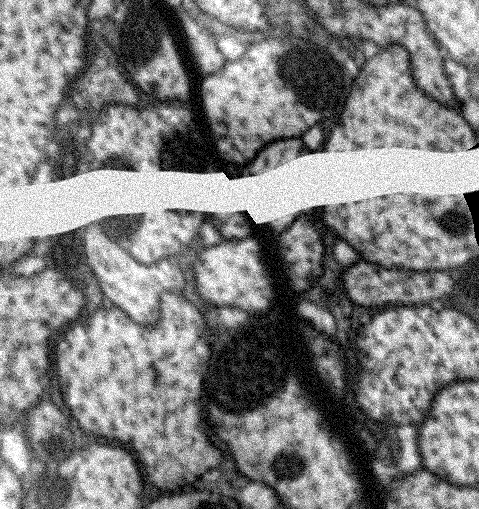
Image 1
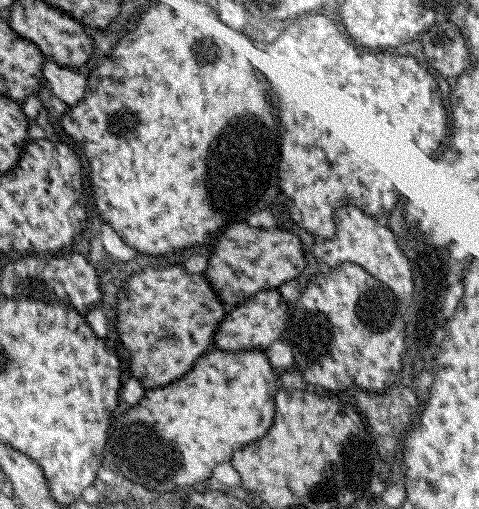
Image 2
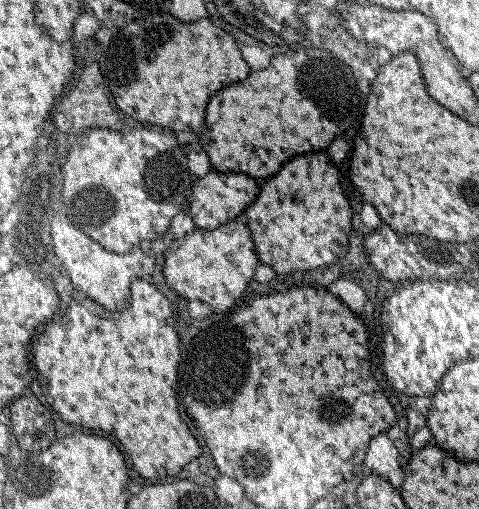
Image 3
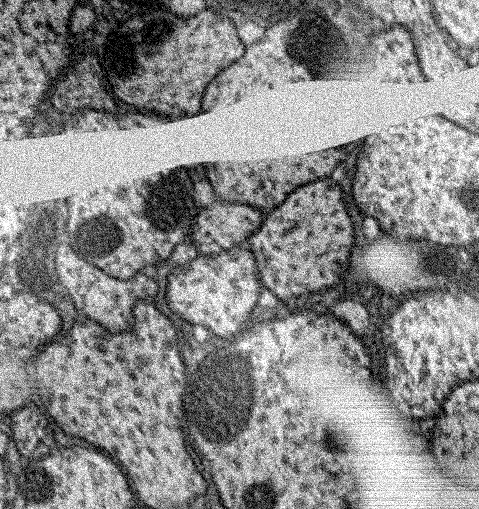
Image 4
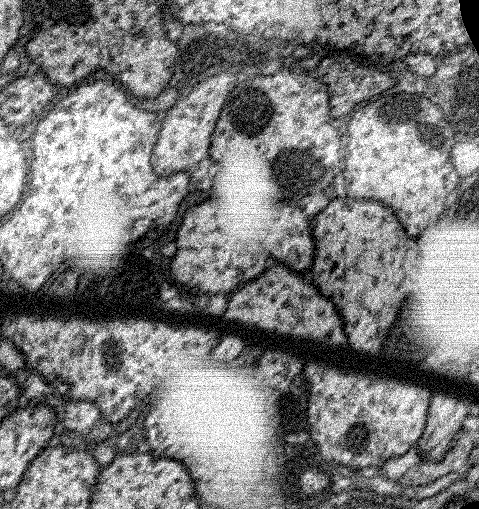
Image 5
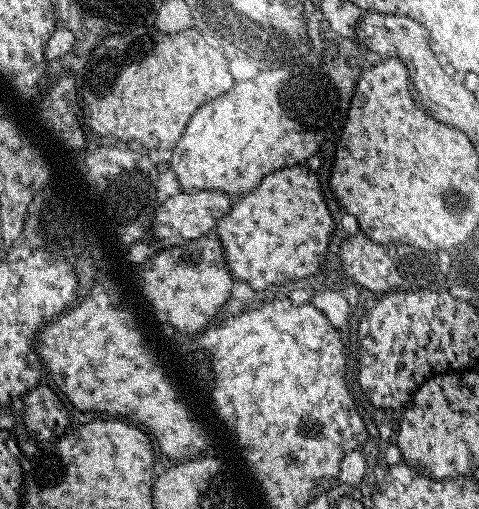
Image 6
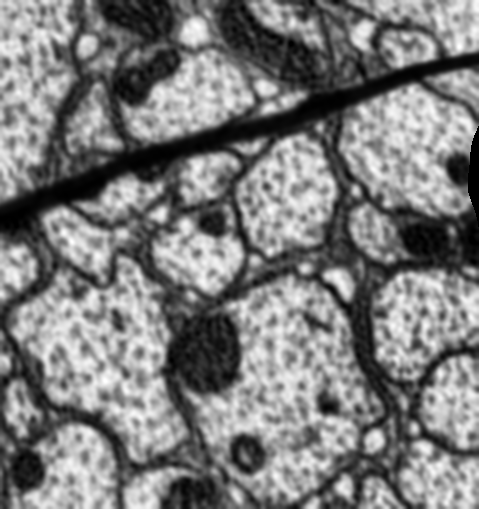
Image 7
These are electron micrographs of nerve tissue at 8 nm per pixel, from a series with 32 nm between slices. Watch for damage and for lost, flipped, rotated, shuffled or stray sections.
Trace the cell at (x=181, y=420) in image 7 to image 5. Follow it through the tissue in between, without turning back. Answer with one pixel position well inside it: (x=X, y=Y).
(x=90, y=183)

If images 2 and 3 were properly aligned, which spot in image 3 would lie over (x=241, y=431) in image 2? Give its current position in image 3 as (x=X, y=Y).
(x=238, y=97)

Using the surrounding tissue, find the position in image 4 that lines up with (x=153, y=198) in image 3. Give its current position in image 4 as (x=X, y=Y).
(x=159, y=227)

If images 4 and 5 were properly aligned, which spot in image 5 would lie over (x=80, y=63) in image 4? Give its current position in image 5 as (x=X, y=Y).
(x=377, y=73)

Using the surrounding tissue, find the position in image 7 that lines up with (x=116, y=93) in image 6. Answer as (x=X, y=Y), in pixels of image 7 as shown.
(x=148, y=104)

